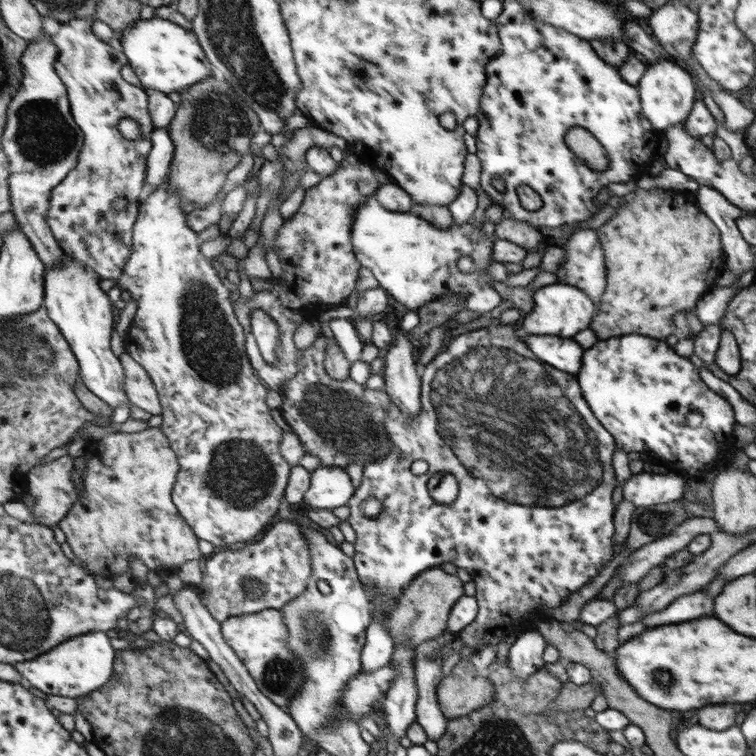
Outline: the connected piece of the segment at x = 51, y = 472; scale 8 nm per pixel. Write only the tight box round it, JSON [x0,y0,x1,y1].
[29,453,81,525]

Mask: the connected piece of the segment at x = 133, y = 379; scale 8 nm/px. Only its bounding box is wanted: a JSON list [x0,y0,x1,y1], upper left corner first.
[121,352,163,415]

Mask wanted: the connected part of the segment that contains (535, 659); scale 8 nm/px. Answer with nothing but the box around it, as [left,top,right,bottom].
[508,630,548,679]

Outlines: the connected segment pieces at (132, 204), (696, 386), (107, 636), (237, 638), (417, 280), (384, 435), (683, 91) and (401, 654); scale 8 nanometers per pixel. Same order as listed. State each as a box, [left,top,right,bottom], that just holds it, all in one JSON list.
[[49,18,156,281],[576,334,738,476],[16,632,118,697],[223,609,307,712],[352,194,502,314],[283,332,394,469],[637,59,696,132],[382,645,418,740]]

